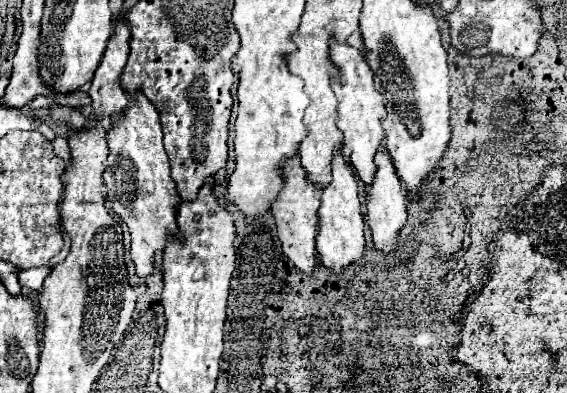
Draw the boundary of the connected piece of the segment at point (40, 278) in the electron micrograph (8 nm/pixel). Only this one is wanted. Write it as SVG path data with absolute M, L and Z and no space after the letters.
M40 266L40 268L28 268L28 270L20 270L18 272L18 282L20 286L38 290L42 286L42 282L46 280L46 276L50 274L48 266Z

